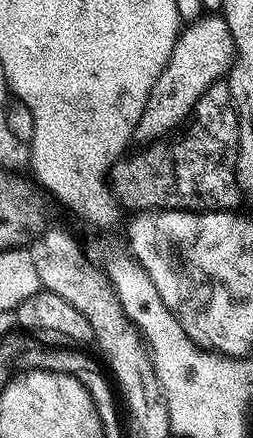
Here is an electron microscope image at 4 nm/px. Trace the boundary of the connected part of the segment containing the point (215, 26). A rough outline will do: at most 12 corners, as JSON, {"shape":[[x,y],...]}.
{"shape":[[223,16],[185,25],[150,88],[135,141],[167,139],[227,75]]}

